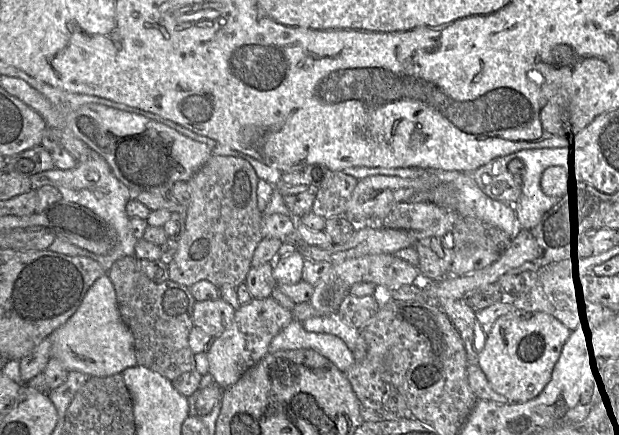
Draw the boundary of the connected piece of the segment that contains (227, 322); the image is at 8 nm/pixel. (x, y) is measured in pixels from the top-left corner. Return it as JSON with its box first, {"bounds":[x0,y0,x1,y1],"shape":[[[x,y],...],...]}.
{"bounds":[193,298,235,338],"shape":[[[223,298],[196,301],[193,324],[212,338],[221,335],[232,323],[235,309]]]}

